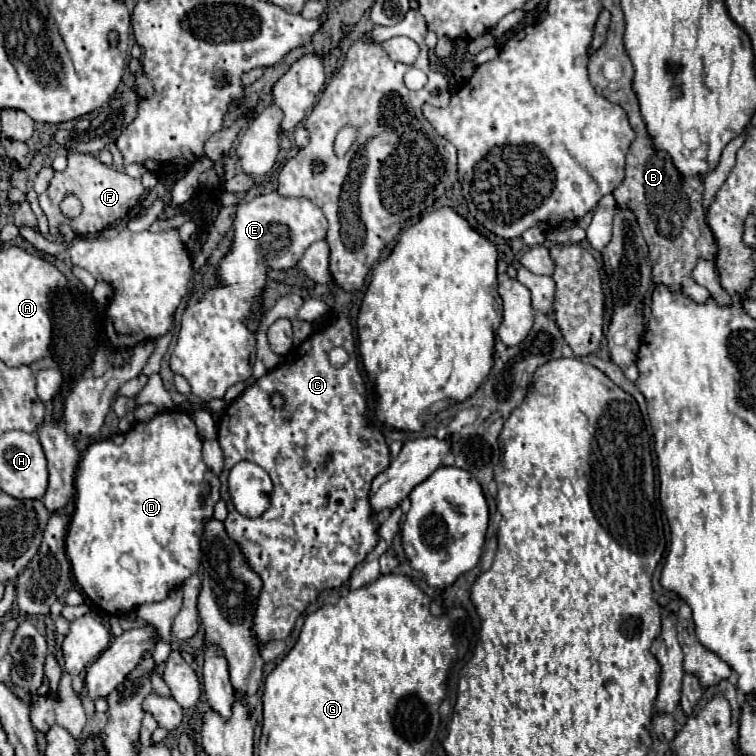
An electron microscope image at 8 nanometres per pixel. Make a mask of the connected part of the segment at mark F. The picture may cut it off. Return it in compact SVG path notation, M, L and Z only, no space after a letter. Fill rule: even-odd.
M70 154L68 156L68 166L64 172L58 172L48 190L44 194L40 194L40 208L44 210L48 224L50 224L50 234L52 236L60 236L60 226L66 224L72 228L72 232L76 234L76 238L84 238L84 236L94 236L98 232L102 232L108 224L112 224L114 220L122 218L128 214L130 208L134 208L138 204L138 200L144 194L144 186L138 178L130 178L124 172L118 172L106 164L102 164L98 158L94 158L92 154ZM74 194L80 198L84 210L78 218L66 218L60 212L60 202L68 196Z

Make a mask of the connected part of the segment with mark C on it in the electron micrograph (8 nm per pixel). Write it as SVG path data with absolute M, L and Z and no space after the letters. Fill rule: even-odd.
M336 314L336 320L332 324L328 324L324 330L318 330L314 334L310 334L298 348L294 348L284 360L280 366L276 366L274 370L270 370L268 374L264 374L260 380L256 380L252 386L248 386L226 410L226 414L222 416L222 422L220 422L220 430L218 430L218 442L222 446L222 452L224 452L224 470L220 474L220 480L222 480L222 500L226 502L226 508L228 508L228 518L224 520L224 528L228 532L228 536L242 548L242 554L246 556L246 562L250 564L250 568L254 568L254 572L258 572L258 576L262 578L262 592L258 596L258 604L256 604L256 612L254 612L254 640L258 640L258 646L266 646L268 642L274 642L274 640L286 640L296 624L296 618L304 612L304 608L316 600L316 596L320 594L318 590L328 590L328 584L330 588L338 588L342 586L350 572L354 570L354 566L358 562L364 562L366 554L370 554L374 550L374 546L378 544L380 536L378 536L378 526L376 526L376 512L372 510L370 506L370 484L374 480L374 476L378 476L380 472L384 472L390 464L390 450L386 446L386 440L382 436L382 432L368 424L368 402L366 402L366 386L364 386L364 380L362 380L362 374L360 374L360 368L358 368L358 358L356 358L356 342L354 342L354 330L352 330L352 324L350 324L350 318L344 316L344 314ZM334 346L342 346L346 348L350 360L342 366L342 368L332 368L330 362L328 362L328 352L334 348ZM274 394L280 394L284 396L284 406L282 408L274 408L272 406L272 396ZM284 418L290 418L290 424L284 424ZM240 460L250 460L258 466L262 466L272 482L274 482L274 490L272 490L272 498L270 498L270 508L258 516L258 518L246 518L242 514L238 514L234 510L234 504L228 502L228 486L226 486L226 480L228 480L228 472L234 464L238 464Z

